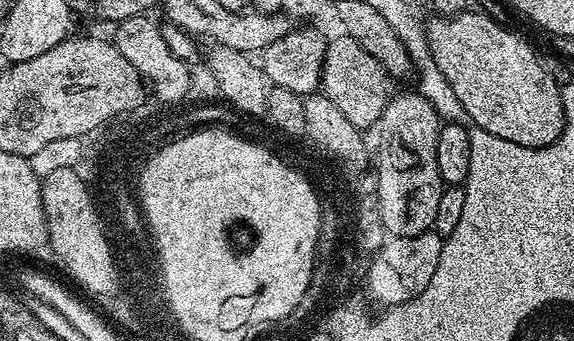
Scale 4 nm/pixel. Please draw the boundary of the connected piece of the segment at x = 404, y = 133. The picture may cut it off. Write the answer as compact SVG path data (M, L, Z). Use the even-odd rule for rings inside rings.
M394 93L389 99L387 108L383 108L383 116L377 121L376 133L381 133L377 142L377 204L385 225L386 235L394 238L410 238L427 234L433 230L435 211L439 208L443 183L439 176L435 148L439 148L439 132L443 119L435 112L435 108L421 94Z

